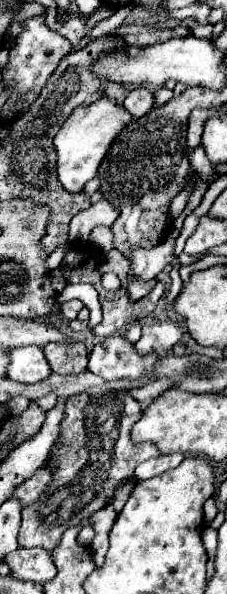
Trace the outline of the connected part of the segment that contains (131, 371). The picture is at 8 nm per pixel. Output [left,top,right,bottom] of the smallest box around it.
[87,336,157,388]

